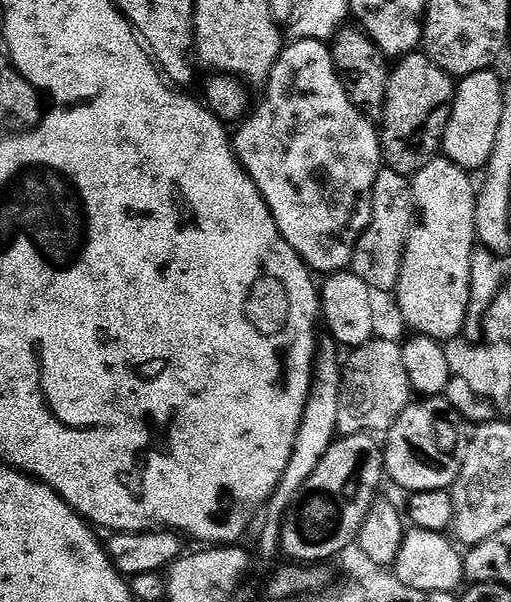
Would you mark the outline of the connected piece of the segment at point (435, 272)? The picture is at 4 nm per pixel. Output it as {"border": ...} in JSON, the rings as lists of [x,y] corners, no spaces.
{"border":[[[436,157],[425,165],[411,179],[411,191],[415,195],[415,213],[417,221],[411,226],[407,238],[407,252],[403,255],[401,277],[395,286],[393,298],[399,302],[399,315],[412,328],[416,335],[430,339],[448,341],[463,335],[466,314],[469,312],[470,299],[470,257],[476,249],[475,237],[475,201],[476,184],[471,184],[472,176],[462,171],[446,157]]]}

